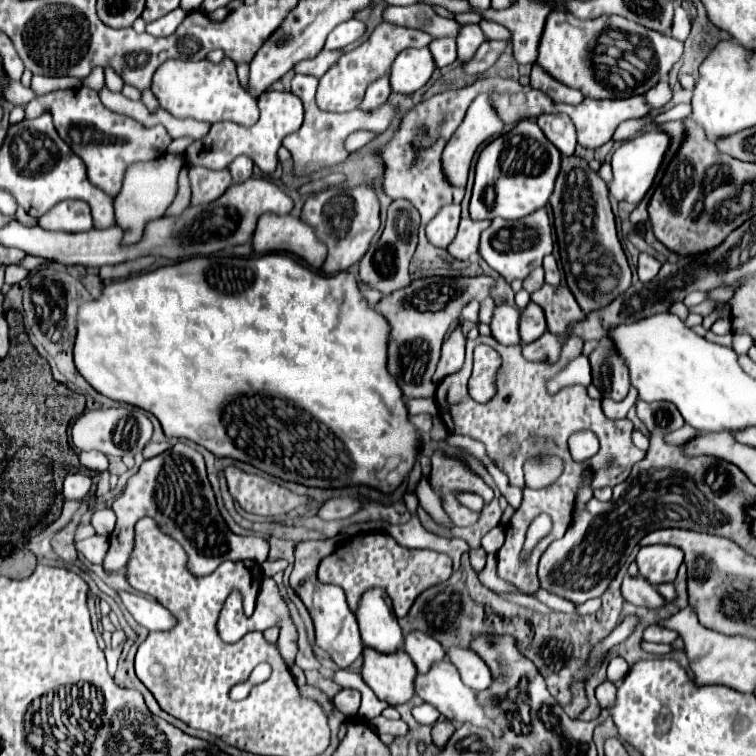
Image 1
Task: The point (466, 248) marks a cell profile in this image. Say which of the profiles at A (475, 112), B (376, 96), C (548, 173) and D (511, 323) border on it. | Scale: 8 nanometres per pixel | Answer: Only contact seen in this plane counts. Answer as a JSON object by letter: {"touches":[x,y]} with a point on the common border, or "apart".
{"A":"apart","B":"apart","C":{"touches":[479,219]},"D":"apart"}

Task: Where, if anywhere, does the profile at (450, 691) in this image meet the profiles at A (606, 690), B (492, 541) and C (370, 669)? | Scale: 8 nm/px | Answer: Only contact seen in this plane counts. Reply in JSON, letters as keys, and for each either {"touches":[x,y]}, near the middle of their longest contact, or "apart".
{"A":"apart","B":"apart","C":{"touches":[412,683]}}

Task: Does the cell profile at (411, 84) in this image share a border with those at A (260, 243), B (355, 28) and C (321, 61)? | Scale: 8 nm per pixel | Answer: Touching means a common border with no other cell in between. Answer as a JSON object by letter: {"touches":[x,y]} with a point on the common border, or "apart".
{"A":"apart","B":"apart","C":"apart"}

